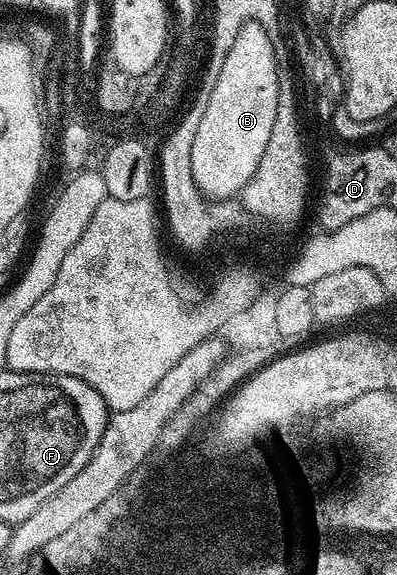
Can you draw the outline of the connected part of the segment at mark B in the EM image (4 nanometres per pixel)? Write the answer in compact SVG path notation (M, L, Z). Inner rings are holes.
M245 23L227 53L218 83L211 89L207 111L200 119L195 142L191 145L191 173L197 190L209 201L240 196L242 189L251 181L272 136L276 109L280 103L280 81L261 83L261 79L249 79L249 75L261 75L261 71L245 67L245 63L261 63L261 59L253 59L253 55L269 51L274 43L274 36L261 23ZM245 79L249 79L249 83L245 83Z

